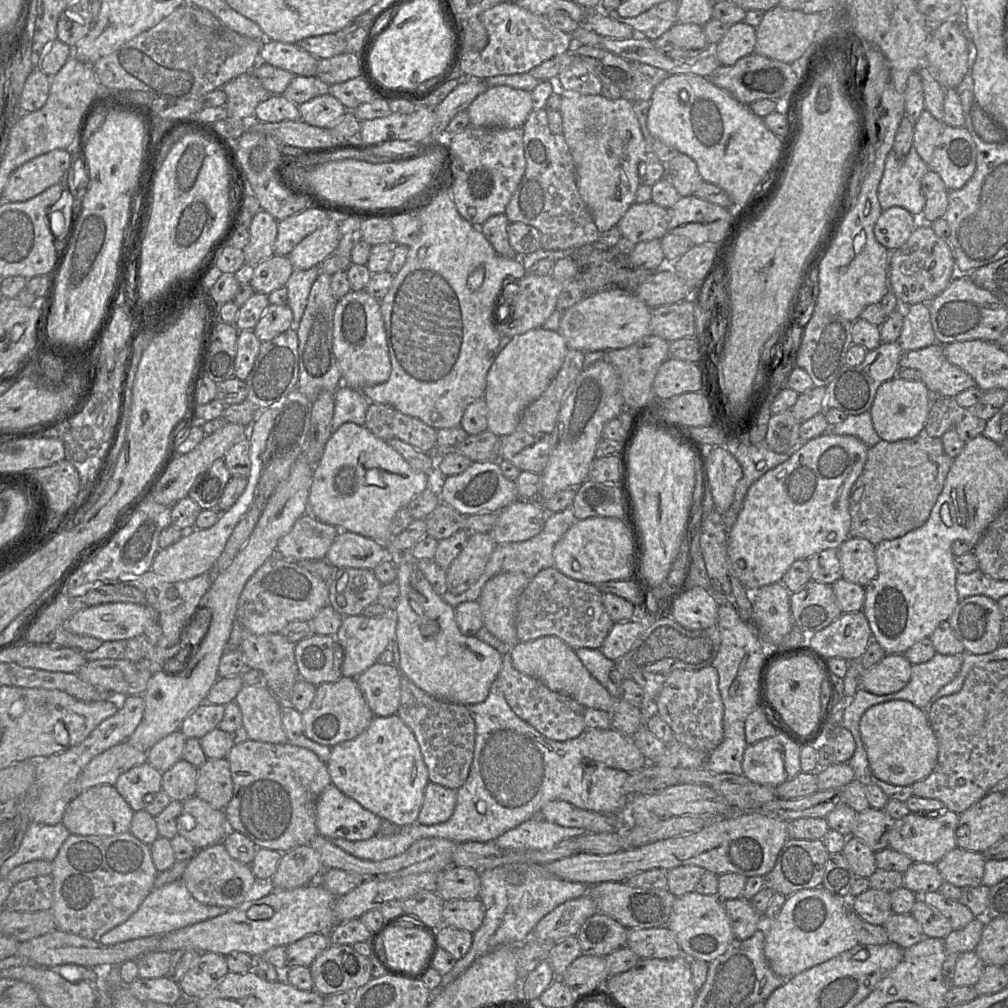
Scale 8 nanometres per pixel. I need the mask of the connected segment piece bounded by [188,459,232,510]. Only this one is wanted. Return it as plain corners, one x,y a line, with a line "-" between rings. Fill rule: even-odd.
223,459
215,460
201,473
189,490
188,497
202,510
217,509
224,489
232,478

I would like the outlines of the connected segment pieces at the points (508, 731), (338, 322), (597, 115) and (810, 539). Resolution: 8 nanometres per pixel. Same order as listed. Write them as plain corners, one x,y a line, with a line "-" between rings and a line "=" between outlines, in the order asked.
498,678
491,684
485,701
465,706
475,722
474,756
468,778
457,789
455,811
449,820
434,825
415,822
412,825
401,827
393,835
377,834
368,840
350,841
342,838
329,840
345,852
371,861
381,861
398,856
422,838
443,838
458,844
467,841
494,841
501,848
549,850
563,840
587,833
582,828
563,827
539,817
538,814
542,807
550,801
566,801
578,808
602,814
627,815
628,796
623,790
623,785
630,773
594,760
584,740
584,733
567,741
556,741
542,735
529,723
519,718
510,708
=
351,290
338,300
333,321
333,351
341,372
342,385
361,390
389,379
391,360
380,300
366,290
=
563,92
560,110
563,119
563,135
575,165
575,182
600,233
616,226
629,207
635,203
640,186
639,166
648,151
633,103
621,97
609,100
599,95
582,95
578,92
=
823,434
817,438
804,443
802,447
795,452
787,461
776,468
769,470
758,481
756,481
748,490
745,497
743,508
739,513
735,524
728,531
727,553
733,575
750,591
757,591
763,586
778,583
782,581
790,566
796,560
809,559
815,554
827,550
838,549
840,545
849,537
851,517
849,514
849,494
852,486
863,471
868,448
858,438
853,436
838,436
833,434

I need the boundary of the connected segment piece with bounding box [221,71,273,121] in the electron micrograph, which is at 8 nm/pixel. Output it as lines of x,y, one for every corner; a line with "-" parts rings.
252,71
239,75
221,88
227,95
225,108
228,117
244,121
255,119
255,109
258,104
273,95

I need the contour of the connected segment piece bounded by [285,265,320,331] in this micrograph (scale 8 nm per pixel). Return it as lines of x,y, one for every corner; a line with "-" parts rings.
319,265
307,270
294,269
285,285
288,292
287,305
293,312
291,328
296,331
306,309
312,285
319,274

